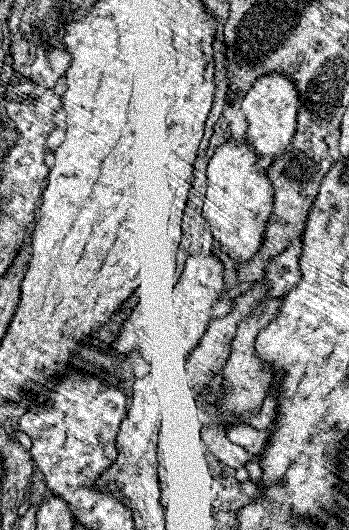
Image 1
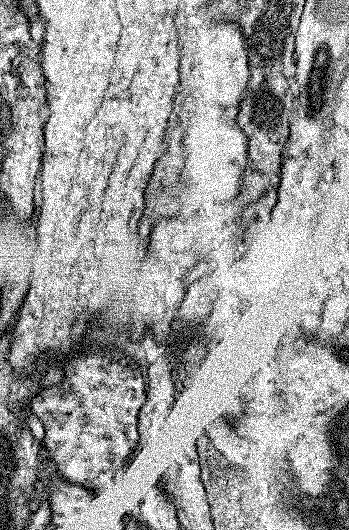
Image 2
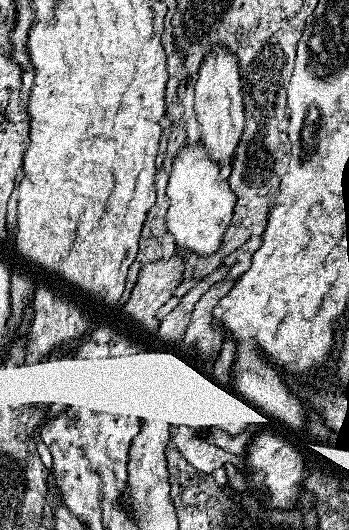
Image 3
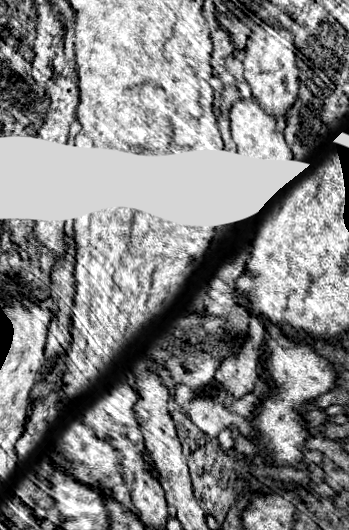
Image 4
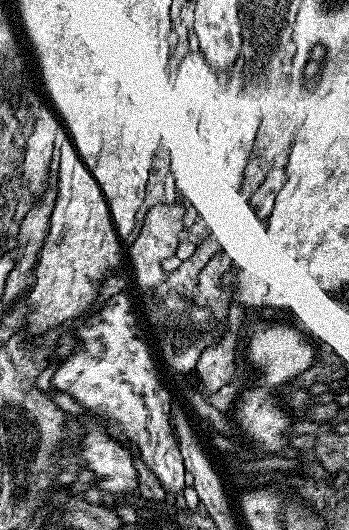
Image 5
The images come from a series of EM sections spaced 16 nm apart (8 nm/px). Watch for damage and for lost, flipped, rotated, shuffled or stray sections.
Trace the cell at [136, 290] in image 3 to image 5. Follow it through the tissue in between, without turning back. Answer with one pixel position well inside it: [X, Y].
[159, 235]

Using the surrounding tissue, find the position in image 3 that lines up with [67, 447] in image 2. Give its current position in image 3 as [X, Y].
[69, 477]

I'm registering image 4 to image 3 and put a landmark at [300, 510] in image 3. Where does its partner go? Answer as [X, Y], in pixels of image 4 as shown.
[307, 467]

